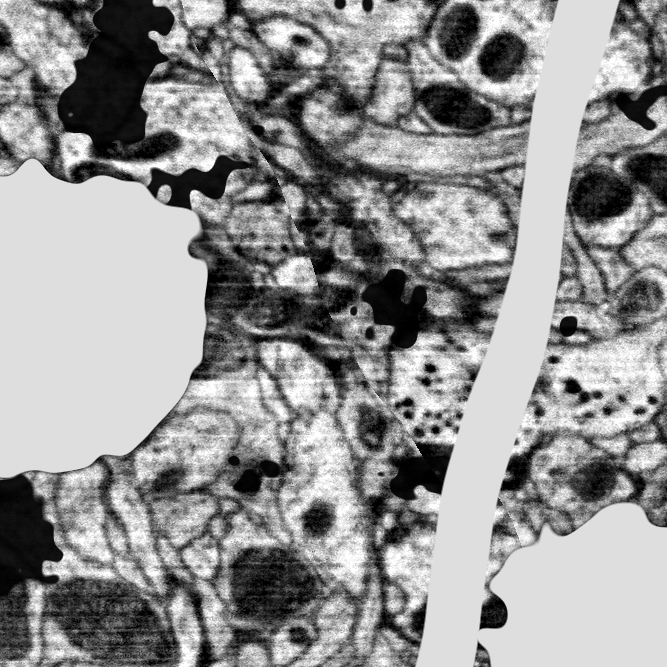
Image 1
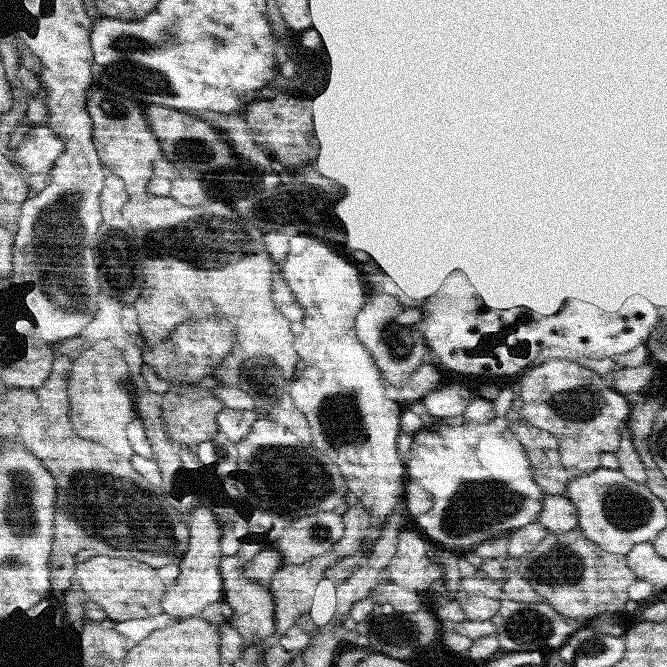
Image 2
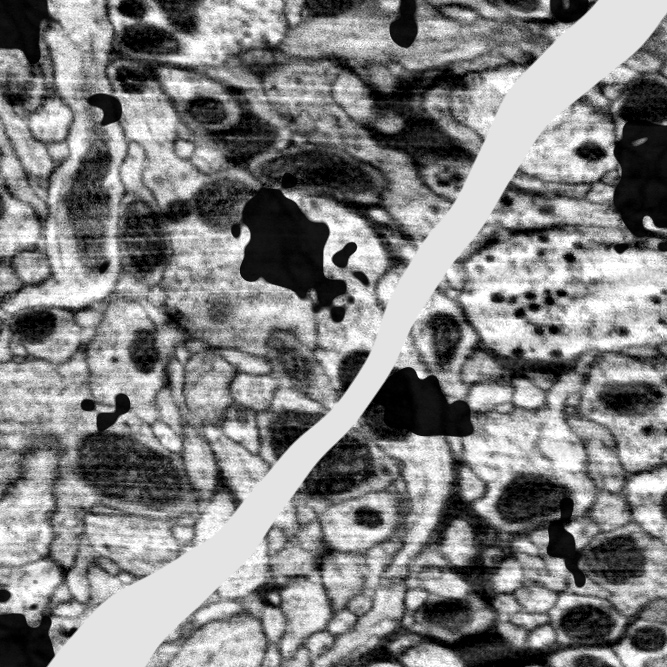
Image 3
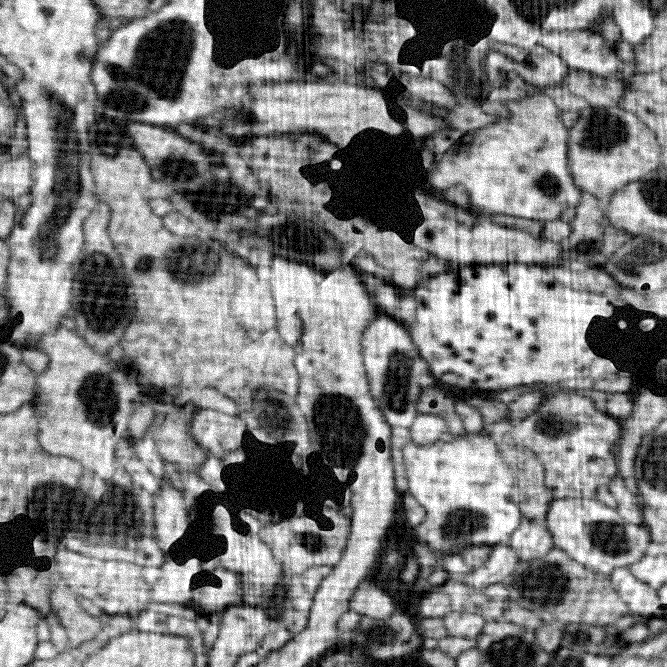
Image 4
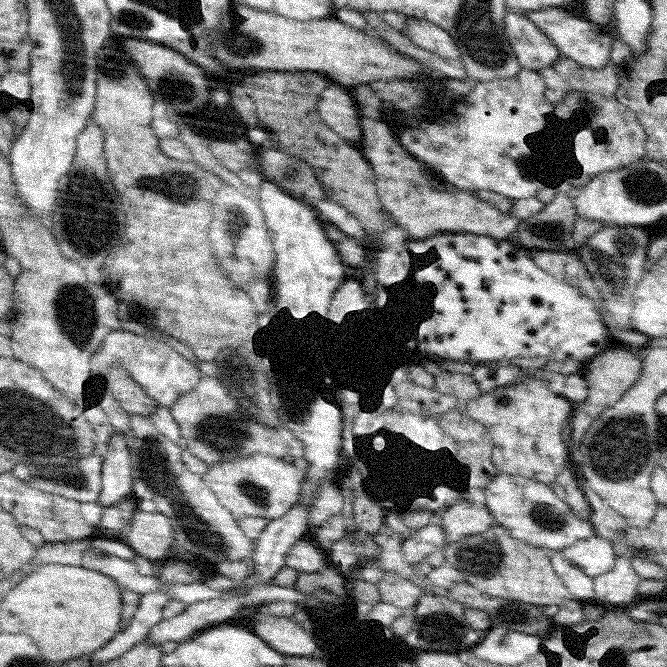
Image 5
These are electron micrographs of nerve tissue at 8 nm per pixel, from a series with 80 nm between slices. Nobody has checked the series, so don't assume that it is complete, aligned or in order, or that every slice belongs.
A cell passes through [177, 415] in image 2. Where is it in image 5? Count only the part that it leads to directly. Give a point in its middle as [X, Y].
[134, 399]

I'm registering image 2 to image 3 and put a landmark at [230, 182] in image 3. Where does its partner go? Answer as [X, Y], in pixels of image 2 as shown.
[213, 221]

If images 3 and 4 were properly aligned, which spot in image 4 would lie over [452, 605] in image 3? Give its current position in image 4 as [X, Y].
[383, 627]

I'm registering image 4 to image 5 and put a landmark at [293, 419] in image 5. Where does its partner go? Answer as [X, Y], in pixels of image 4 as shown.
[341, 464]

